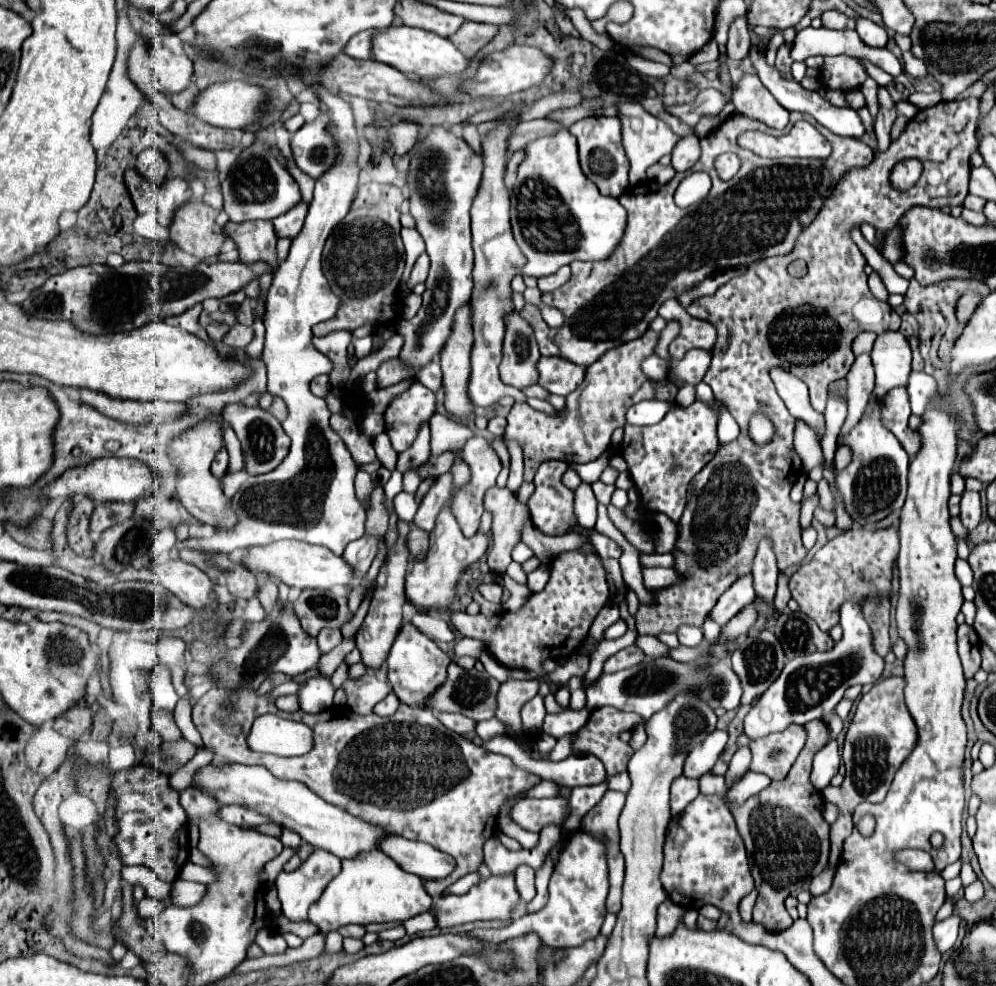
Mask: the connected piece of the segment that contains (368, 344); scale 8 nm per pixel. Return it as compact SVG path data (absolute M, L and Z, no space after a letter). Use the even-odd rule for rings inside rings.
M369 335L359 339L354 339L352 341L352 344L355 348L355 359L349 360L349 366L351 368L354 367L358 360L370 354L373 345L373 335Z

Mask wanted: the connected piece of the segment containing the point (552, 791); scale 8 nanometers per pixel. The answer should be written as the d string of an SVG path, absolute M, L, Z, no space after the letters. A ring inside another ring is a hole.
M542 781L538 783L534 789L530 789L530 793L526 793L524 797L532 797L532 799L542 799L542 797L554 797L558 793L558 785L554 781Z

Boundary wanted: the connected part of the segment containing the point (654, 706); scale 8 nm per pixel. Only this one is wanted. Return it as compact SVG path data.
M644 657L644 661L634 667L600 675L586 691L586 709L594 711L600 707L616 707L620 711L638 713L640 717L648 719L684 689L698 689L702 699L708 701L708 705L712 705L714 709L736 709L742 697L738 675L724 661L716 661L716 665L698 669L688 663L676 663L668 657Z

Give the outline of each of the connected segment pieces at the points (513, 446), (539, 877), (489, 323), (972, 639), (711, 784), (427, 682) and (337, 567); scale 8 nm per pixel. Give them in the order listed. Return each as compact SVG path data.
M508 441L508 453L510 453L510 477L508 477L508 489L516 491L522 483L522 449L518 441Z
M548 853L544 865L536 871L536 897L528 903L528 911L530 913L538 911L540 907L546 905L546 901L548 901L548 879L550 879L552 869L554 869L554 863L552 863L552 857Z
M498 125L492 133L486 135L482 143L484 157L484 177L478 189L478 195L472 203L472 248L474 252L472 301L474 301L474 345L470 353L470 381L468 397L474 407L490 407L500 397L512 395L516 401L524 401L518 389L504 385L498 375L498 365L502 357L502 339L504 339L504 313L512 309L510 303L510 281L516 271L524 265L524 255L520 253L512 231L510 231L510 193L504 187L504 167L506 167L506 139L510 135L510 125Z
M966 623L958 627L958 653L962 659L964 675L972 677L980 669L980 639Z
M704 773L700 777L700 793L704 795L720 795L724 803L728 803L726 793L728 793L728 785L724 781L724 777L716 777L712 773Z
M404 623L400 627L400 631L398 631L398 635L394 639L394 645L392 645L390 653L388 653L388 659L386 659L388 683L392 685L396 697L402 703L424 705L428 695L432 693L432 689L436 689L436 685L444 683L448 663L450 663L448 655L434 641L430 641L424 633L420 633L410 623Z
M278 541L272 545L258 545L248 549L244 565L254 571L266 571L270 577L284 581L296 589L330 589L334 585L352 585L354 569L344 561L344 557L334 555L330 549L308 545L302 541Z

